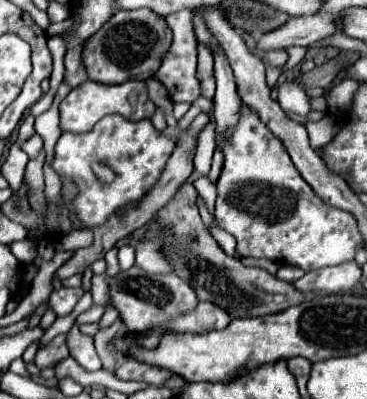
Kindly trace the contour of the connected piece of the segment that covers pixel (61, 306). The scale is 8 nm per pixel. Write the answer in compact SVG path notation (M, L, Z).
M59 287L49 295L49 307L57 317L65 317L73 311L77 301L83 297L83 289L71 289L71 287Z

